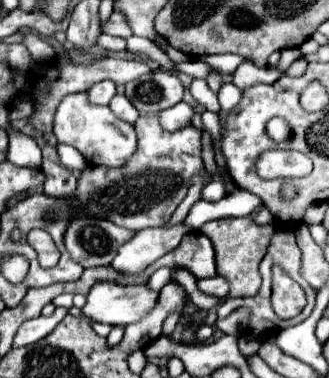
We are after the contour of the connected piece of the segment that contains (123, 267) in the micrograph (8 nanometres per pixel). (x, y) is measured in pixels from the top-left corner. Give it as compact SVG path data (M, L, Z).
M184 223L162 229L136 231L134 237L120 247L120 253L112 261L112 267L122 273L140 273L158 257L176 249L188 231L192 229L188 229Z

